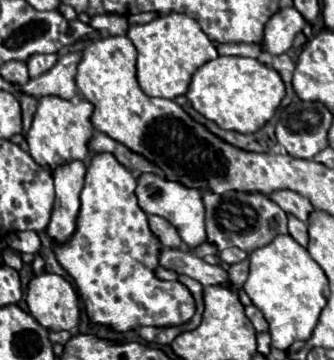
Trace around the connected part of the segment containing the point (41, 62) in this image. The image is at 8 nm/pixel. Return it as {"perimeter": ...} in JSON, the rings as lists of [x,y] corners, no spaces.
{"perimeter":[[[36,54],[32,56],[26,64],[28,64],[28,72],[30,72],[30,78],[36,78],[44,72],[48,72],[58,60],[58,54]]]}

